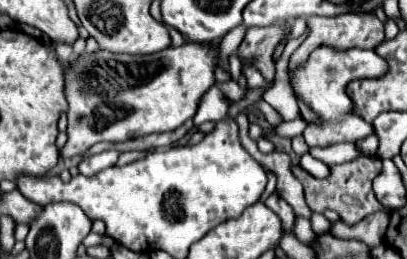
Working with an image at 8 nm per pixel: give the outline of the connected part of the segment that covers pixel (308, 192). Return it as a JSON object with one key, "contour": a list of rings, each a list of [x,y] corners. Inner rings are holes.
{"contour":[[[376,155],[356,157],[354,161],[332,167],[330,177],[326,177],[326,179],[316,179],[316,177],[308,175],[302,167],[292,167],[292,171],[294,171],[294,177],[304,185],[306,205],[314,213],[324,213],[326,209],[332,209],[340,215],[342,221],[354,225],[376,211],[388,211],[378,203],[378,199],[374,197],[374,191],[372,191],[372,181],[381,172],[379,159]],[[350,201],[356,201],[356,205],[350,205]]]}

